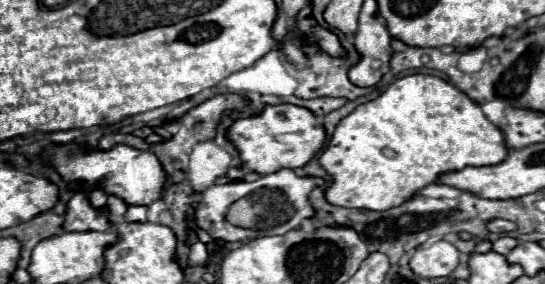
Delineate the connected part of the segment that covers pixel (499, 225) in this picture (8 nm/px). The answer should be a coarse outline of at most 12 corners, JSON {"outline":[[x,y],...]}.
{"outline":[[491,219],[487,229],[495,235],[513,233],[517,225],[507,219]]}

